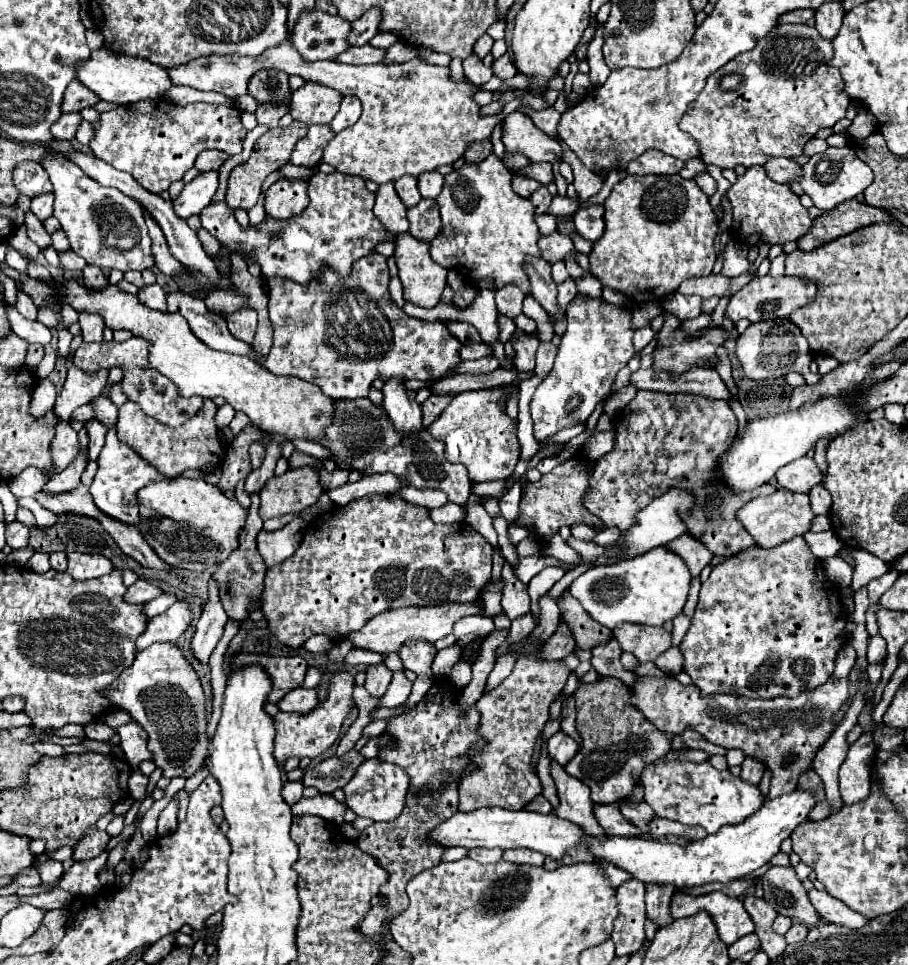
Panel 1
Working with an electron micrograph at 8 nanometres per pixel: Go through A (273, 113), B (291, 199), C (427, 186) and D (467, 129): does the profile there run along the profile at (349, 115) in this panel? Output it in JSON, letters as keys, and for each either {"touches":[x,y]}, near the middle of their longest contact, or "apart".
{"A":"apart","B":"apart","C":"apart","D":{"touches":[358,117]}}

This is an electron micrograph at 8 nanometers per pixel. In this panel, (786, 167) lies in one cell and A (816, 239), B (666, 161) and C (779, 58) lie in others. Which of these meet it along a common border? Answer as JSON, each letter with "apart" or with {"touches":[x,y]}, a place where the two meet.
{"A":"apart","B":"apart","C":{"touches":[774,157]}}

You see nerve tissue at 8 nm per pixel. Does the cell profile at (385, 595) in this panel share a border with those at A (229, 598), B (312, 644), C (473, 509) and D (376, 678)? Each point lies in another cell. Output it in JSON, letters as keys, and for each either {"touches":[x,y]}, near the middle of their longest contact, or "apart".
{"A":{"touches":[263,584]},"B":{"touches":[315,634]},"C":{"touches":[480,534]},"D":"apart"}

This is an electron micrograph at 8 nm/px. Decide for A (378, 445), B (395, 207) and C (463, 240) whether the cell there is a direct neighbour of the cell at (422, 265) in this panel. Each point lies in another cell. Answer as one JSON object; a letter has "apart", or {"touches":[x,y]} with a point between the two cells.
{"A":"apart","B":{"touches":[399,234]},"C":{"touches":[435,260]}}

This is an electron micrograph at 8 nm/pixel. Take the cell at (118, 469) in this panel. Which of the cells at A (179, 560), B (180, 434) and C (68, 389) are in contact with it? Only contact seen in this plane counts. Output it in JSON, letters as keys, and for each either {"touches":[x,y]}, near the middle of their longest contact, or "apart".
{"A":{"touches":[136,498]},"B":{"touches":[137,454]},"C":"apart"}

